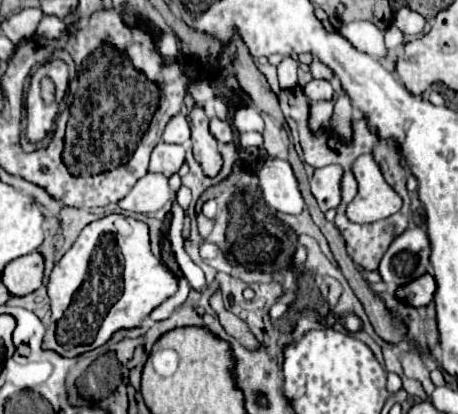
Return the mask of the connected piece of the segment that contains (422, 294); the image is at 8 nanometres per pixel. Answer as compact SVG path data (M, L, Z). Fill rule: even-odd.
M429 274L397 290L397 298L401 298L405 304L415 308L427 306L433 300L433 296L435 296L435 278Z

